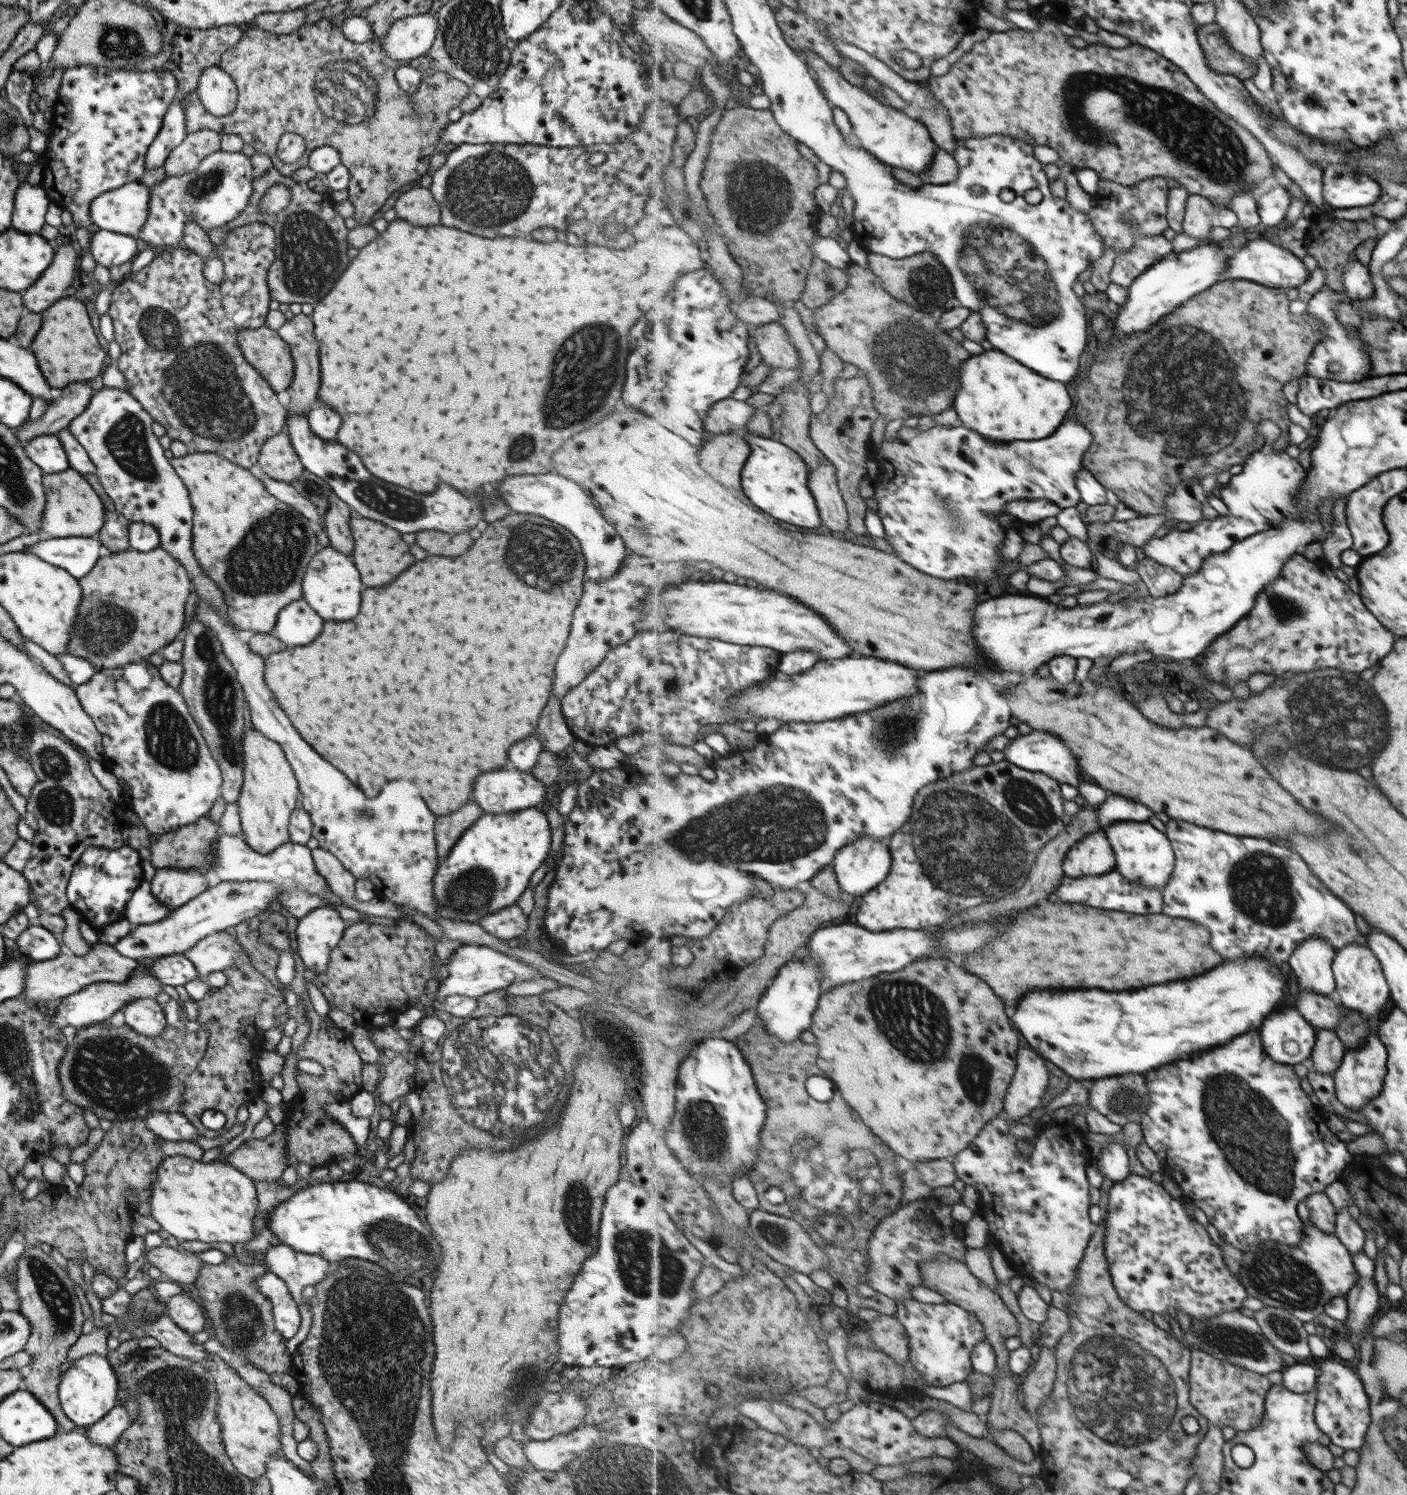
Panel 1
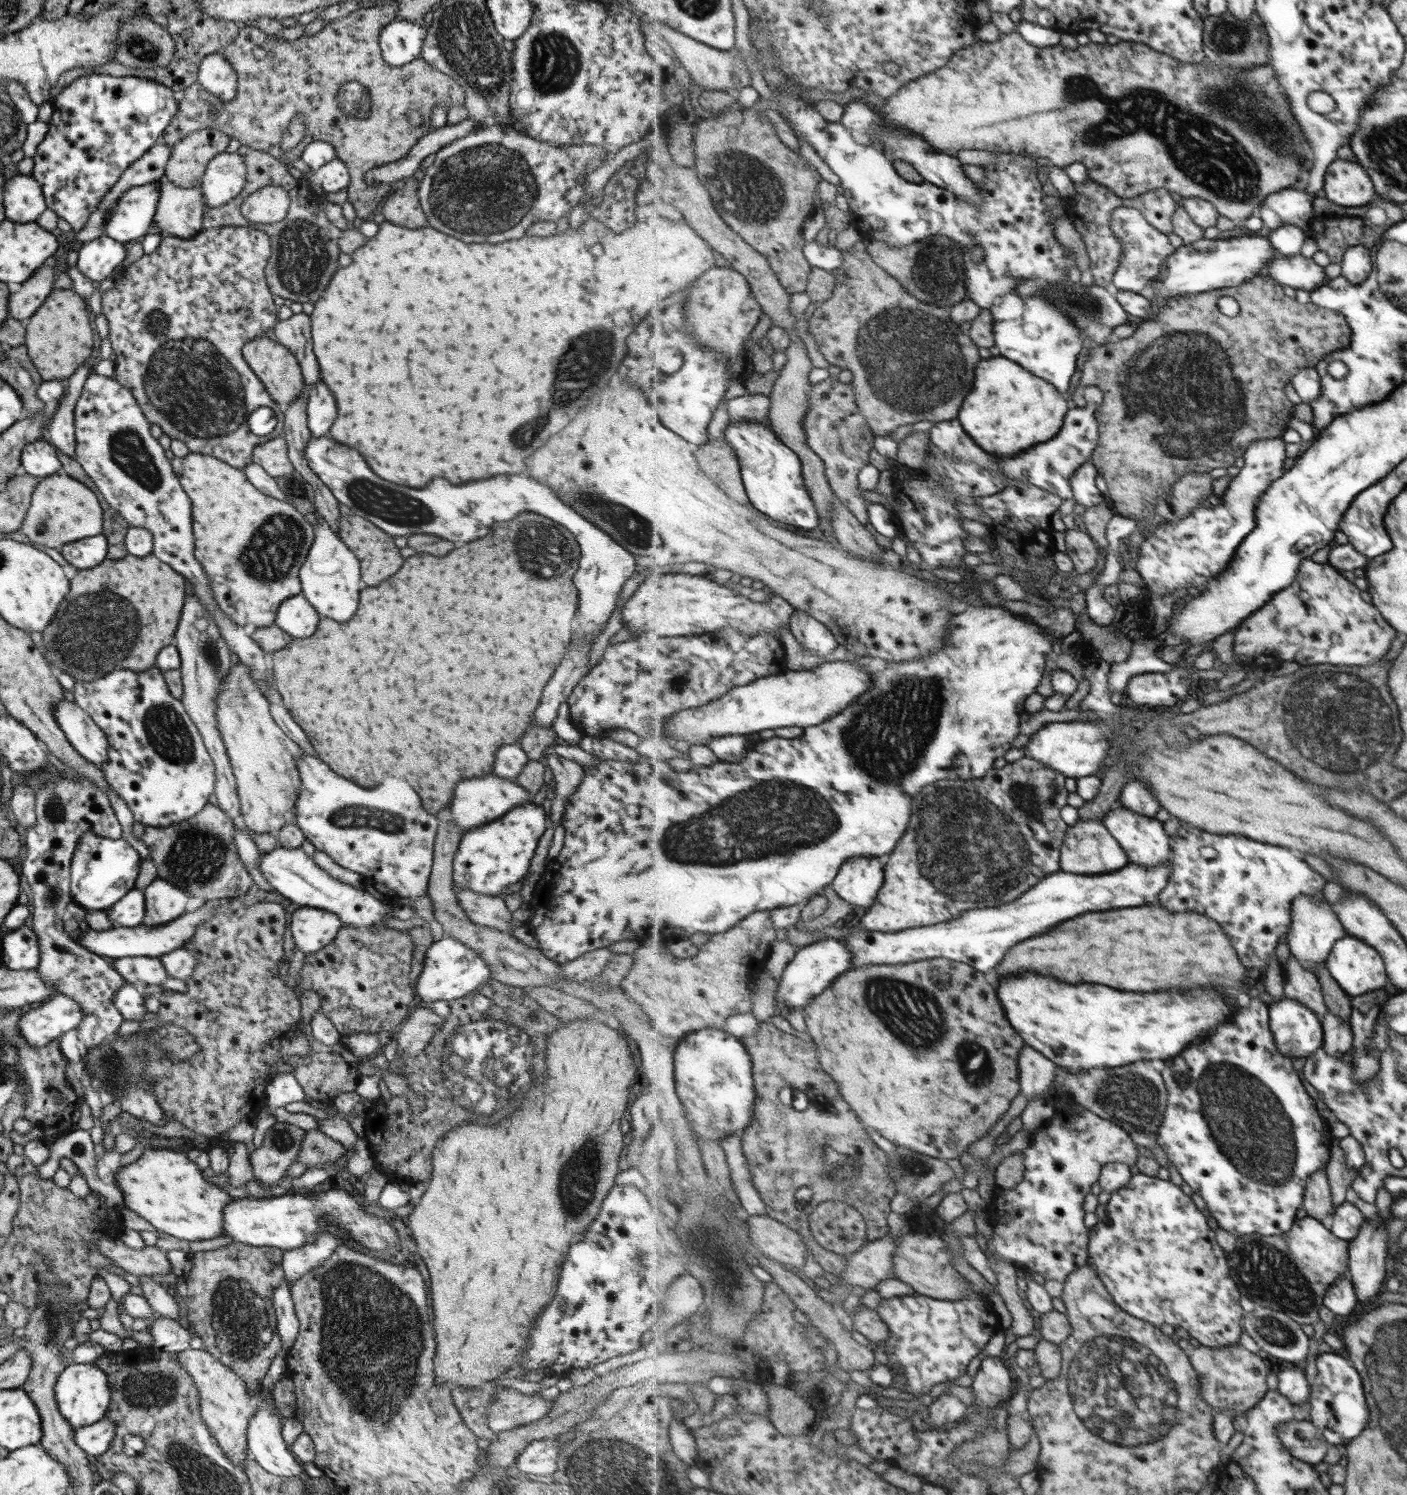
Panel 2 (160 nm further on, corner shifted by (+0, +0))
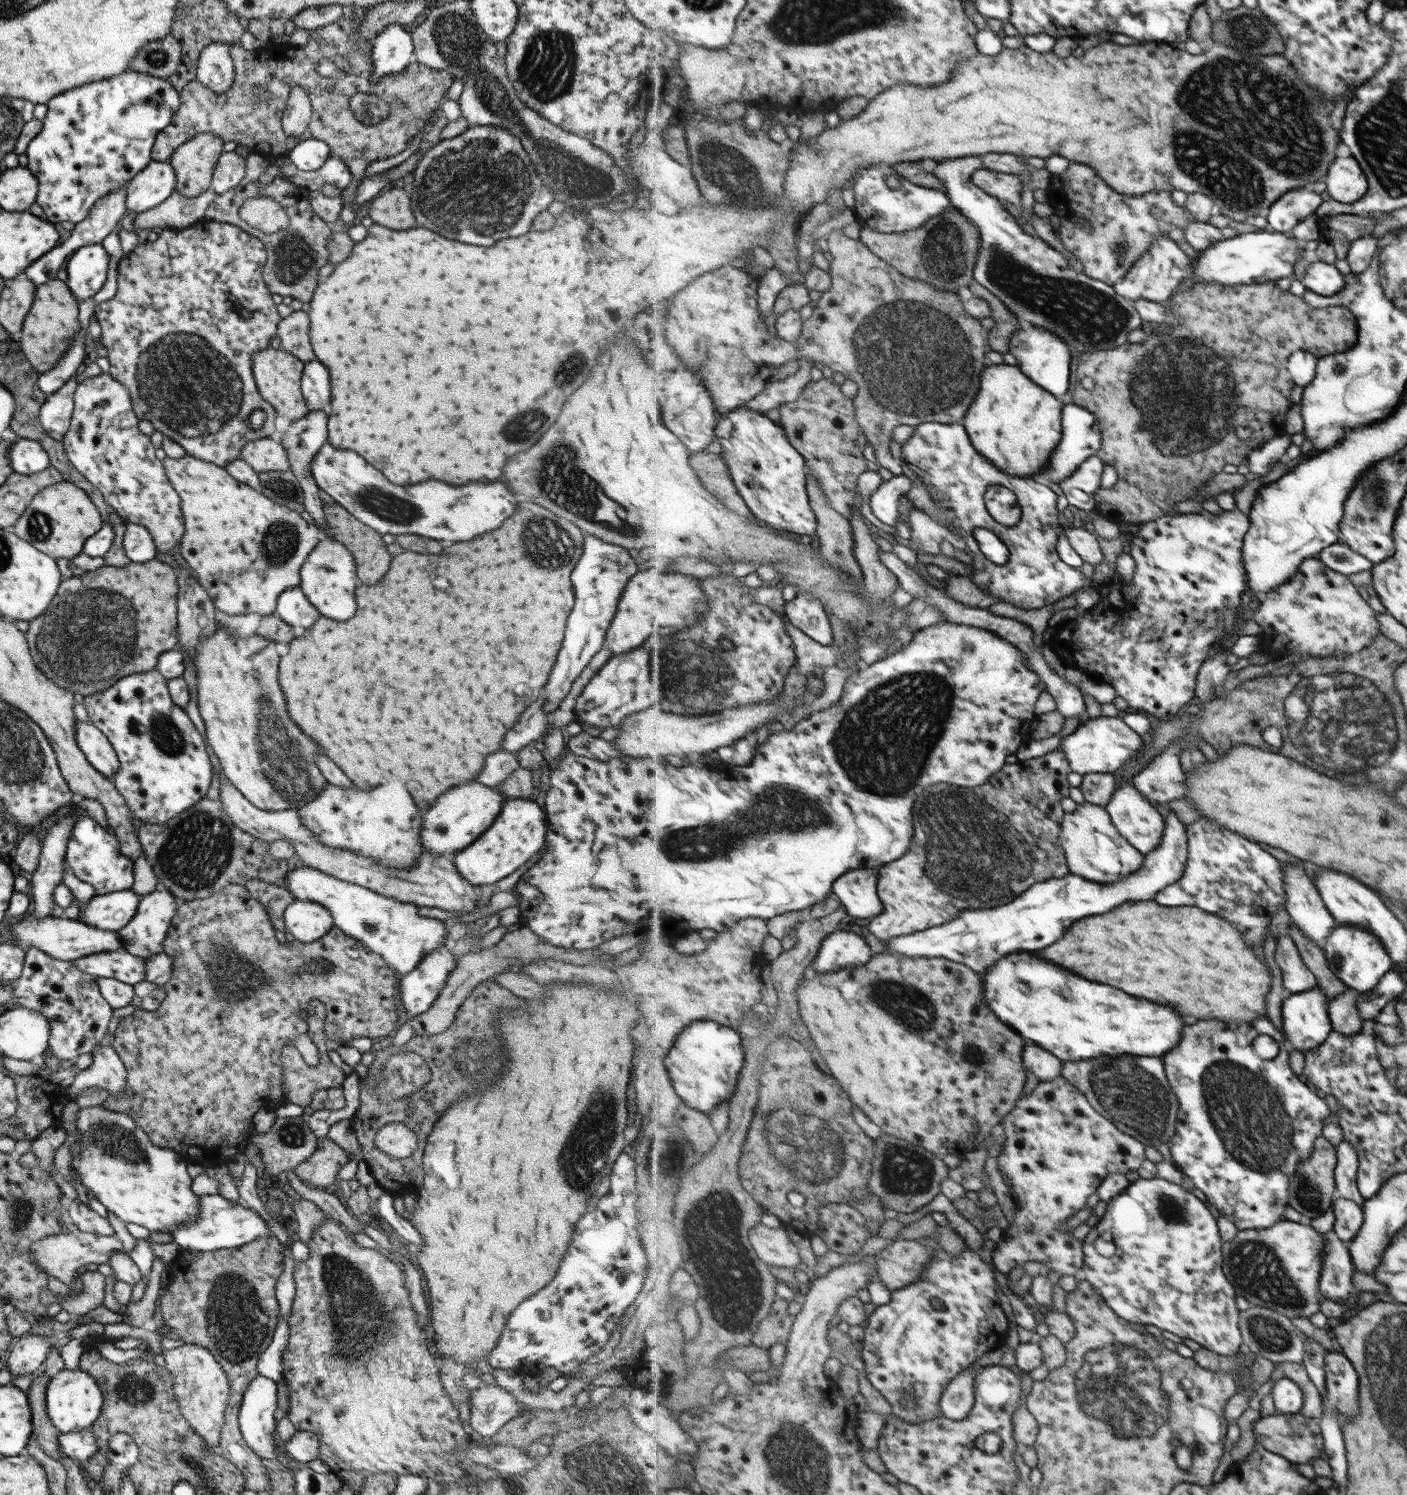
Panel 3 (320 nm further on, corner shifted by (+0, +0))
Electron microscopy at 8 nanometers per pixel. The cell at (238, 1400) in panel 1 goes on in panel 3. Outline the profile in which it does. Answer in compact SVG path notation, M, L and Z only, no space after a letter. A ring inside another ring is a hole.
M186 1344L164 1351L165 1368L170 1371L173 1380L175 1399L182 1416L190 1428L214 1448L219 1446L220 1431L224 1422L224 1413L229 1401L228 1376L224 1373L215 1356L203 1346Z

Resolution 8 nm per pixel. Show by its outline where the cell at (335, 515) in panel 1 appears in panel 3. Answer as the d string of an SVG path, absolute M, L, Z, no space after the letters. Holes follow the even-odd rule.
M302 309L293 311L289 316L281 319L277 326L281 348L297 356L303 363L314 360L308 342L308 318L308 313Z

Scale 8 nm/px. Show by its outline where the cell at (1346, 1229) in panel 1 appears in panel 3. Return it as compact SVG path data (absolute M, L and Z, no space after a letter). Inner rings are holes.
M1336 1197L1334 1205L1335 1224L1332 1231L1350 1246L1362 1227L1363 1208L1357 1202L1342 1197Z

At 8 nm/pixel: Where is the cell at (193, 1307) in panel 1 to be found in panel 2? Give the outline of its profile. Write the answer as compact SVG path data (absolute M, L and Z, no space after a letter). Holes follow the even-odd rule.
M139 1276L142 1294L150 1305L156 1316L165 1316L172 1320L178 1321L185 1317L180 1317L180 1306L177 1298L168 1294L162 1284L152 1281L151 1276Z

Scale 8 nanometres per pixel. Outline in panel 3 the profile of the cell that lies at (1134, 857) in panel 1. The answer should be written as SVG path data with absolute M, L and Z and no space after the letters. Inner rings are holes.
M1132 781L1119 788L1110 804L1106 806L1108 812L1111 813L1112 822L1120 829L1120 832L1146 856L1163 843L1167 831L1167 818L1164 818L1154 805L1151 798L1138 790Z

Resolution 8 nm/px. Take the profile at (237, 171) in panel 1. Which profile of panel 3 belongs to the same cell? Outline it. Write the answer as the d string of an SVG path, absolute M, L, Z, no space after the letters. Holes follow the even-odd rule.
M234 151L223 152L216 163L210 189L219 195L234 188L244 178L246 161Z

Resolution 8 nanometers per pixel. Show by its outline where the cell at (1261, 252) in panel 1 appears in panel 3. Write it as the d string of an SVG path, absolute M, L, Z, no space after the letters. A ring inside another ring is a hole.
M1316 261L1306 271L1302 282L1308 290L1316 294L1330 297L1340 293L1344 289L1344 275L1332 264L1323 261Z

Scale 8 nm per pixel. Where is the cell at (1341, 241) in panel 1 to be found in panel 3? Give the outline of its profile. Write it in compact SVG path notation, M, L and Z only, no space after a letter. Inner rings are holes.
M1339 214L1332 215L1327 219L1321 218L1318 221L1318 235L1319 237L1327 240L1335 250L1335 254L1338 259L1345 259L1347 257L1347 252L1351 248L1351 244L1355 242L1356 239L1361 239L1370 235L1373 231L1373 227L1377 223L1378 218L1369 215L1355 215L1355 214Z

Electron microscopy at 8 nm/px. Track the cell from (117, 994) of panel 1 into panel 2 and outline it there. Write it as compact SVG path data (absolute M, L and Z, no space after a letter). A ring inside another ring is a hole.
M65 994L52 996L42 1006L20 1015L20 1035L30 1046L46 1046L82 1022L83 1010Z

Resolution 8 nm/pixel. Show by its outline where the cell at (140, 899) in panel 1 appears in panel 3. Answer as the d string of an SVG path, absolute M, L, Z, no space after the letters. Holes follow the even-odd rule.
M130 889L92 896L86 904L79 906L77 921L100 930L120 930L136 914L140 898Z

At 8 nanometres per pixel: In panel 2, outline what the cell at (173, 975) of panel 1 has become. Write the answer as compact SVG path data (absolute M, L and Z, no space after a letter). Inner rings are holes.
M142 955L114 959L111 967L130 984L161 984L168 979L159 957Z

